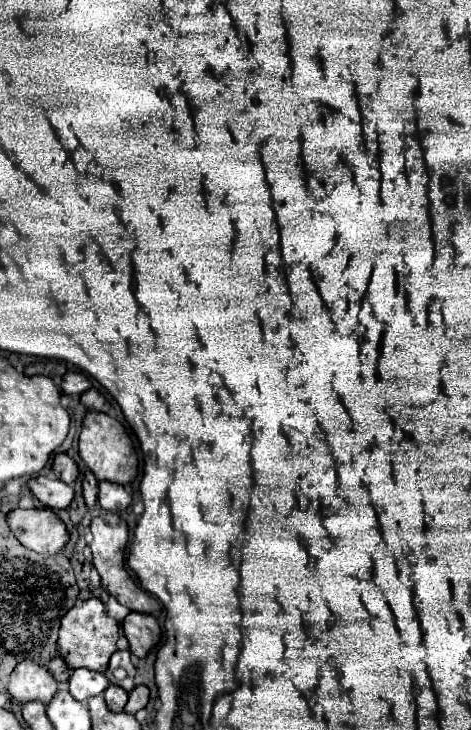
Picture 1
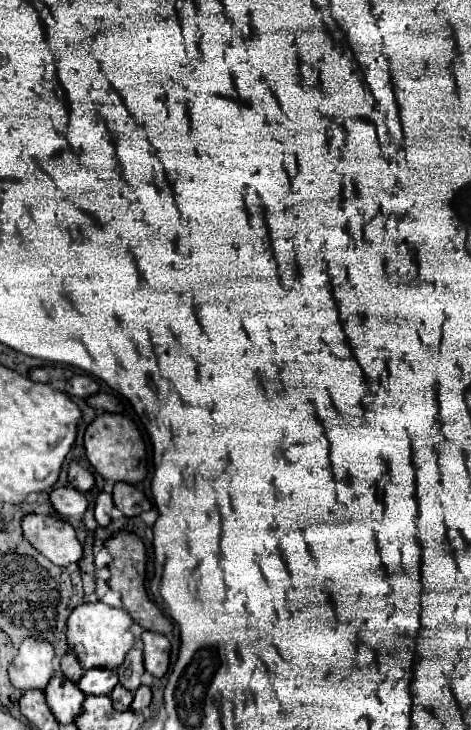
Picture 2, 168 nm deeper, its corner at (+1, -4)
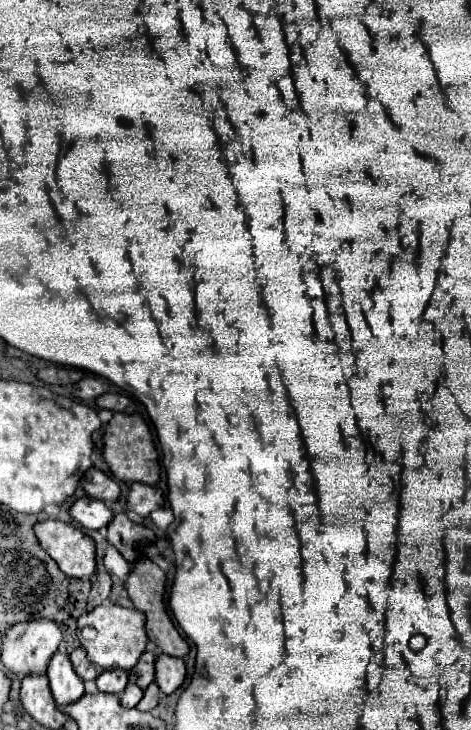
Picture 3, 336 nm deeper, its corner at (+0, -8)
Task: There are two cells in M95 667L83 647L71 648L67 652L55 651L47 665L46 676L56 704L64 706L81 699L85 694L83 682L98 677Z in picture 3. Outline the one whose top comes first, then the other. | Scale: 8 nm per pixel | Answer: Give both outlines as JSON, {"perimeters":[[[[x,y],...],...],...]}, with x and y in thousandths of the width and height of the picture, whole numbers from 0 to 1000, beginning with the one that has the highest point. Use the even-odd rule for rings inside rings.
{"perimeters":[[[[176,886],[151,888],[146,890],[146,900],[153,907],[153,912],[176,933],[204,932],[208,927],[204,911],[187,904],[185,893]]],[[[146,890],[142,893],[117,892],[117,897],[100,911],[98,926],[104,930],[113,958],[123,967],[163,962],[180,951],[178,933],[159,922]]]]}

